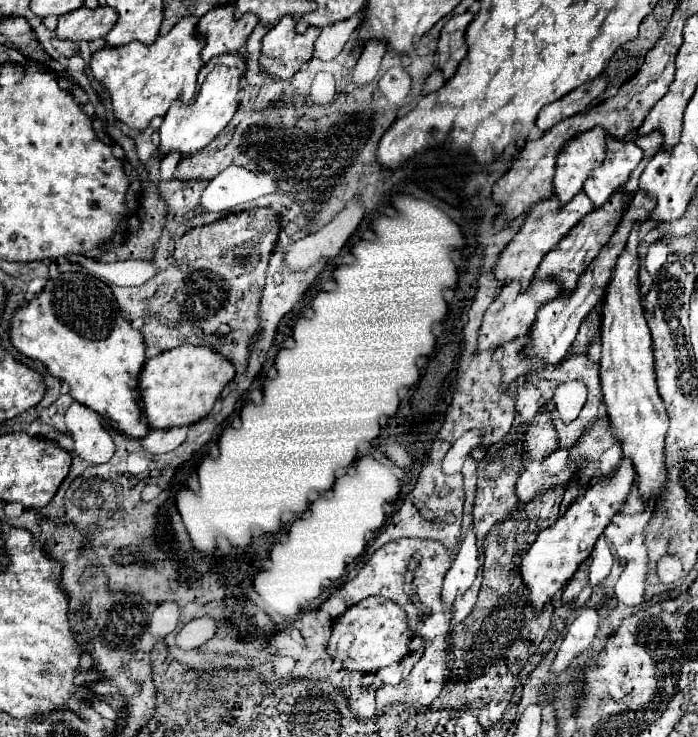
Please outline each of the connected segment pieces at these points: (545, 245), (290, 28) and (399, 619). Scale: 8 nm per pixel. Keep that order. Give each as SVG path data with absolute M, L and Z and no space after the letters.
M580 191L570 203L560 205L558 197L552 195L550 199L538 201L534 205L534 209L530 211L530 215L526 217L526 223L522 227L522 231L514 237L514 241L510 241L510 245L504 249L504 253L498 257L496 263L496 279L506 285L510 281L520 281L522 287L528 287L534 279L534 273L538 269L538 263L544 259L544 255L566 235L566 231L570 231L570 227L574 227L582 215L590 213L594 209L594 203L590 201L590 197Z
M282 17L264 37L260 65L262 71L274 79L290 79L314 55L314 41L320 29L308 27L306 33L296 33L296 19Z
M366 597L364 601L360 601L358 605L352 605L342 617L336 619L334 629L332 629L332 637L330 637L330 645L328 645L328 653L334 659L338 659L344 669L376 673L378 669L382 669L386 665L402 661L410 651L410 641L412 641L412 631L408 629L406 611L402 607L398 607L394 601L390 601L390 599Z

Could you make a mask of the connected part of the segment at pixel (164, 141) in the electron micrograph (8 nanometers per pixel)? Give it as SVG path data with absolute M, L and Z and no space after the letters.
M232 51L228 55L212 57L198 75L204 75L198 93L190 101L174 101L170 111L164 117L160 133L160 151L166 155L170 151L180 151L182 157L200 151L208 145L234 117L240 105L240 79L246 71L246 57L240 51Z

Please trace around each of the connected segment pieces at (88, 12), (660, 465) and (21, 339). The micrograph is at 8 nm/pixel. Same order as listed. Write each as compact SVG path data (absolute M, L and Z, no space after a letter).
M80 7L72 13L58 17L56 37L70 41L94 41L106 37L116 21L118 13L110 7L96 7L96 9Z
M634 225L624 253L620 255L614 275L606 287L602 313L602 359L600 387L608 409L610 423L622 443L624 457L630 457L636 467L636 481L644 501L660 501L662 485L666 483L664 469L664 435L668 431L668 415L658 395L654 375L654 355L650 329L644 319L644 307L638 293L638 225Z
M86 273L54 275L48 281L48 287L44 287L44 291L34 301L18 309L10 325L10 341L20 353L44 363L52 375L68 383L74 401L98 411L122 435L132 439L142 439L150 433L150 425L140 411L142 397L138 389L138 379L146 363L144 335L132 329L130 321L124 319L124 313L118 307L112 289L104 281L90 277Z

